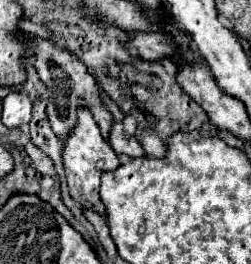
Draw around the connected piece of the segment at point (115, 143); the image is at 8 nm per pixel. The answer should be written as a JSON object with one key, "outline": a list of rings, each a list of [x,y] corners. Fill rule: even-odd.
{"outline":[[[114,123],[114,125],[112,125],[110,145],[112,145],[112,149],[114,149],[118,155],[126,155],[126,157],[132,157],[132,159],[146,157],[144,147],[138,143],[136,137],[130,137],[130,135],[124,133],[122,123]]]}

